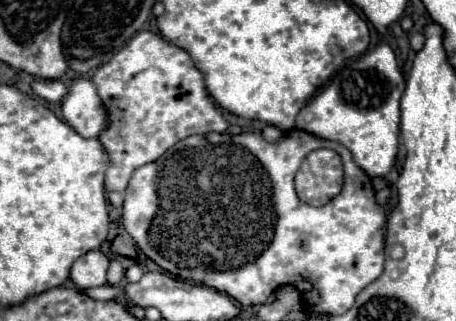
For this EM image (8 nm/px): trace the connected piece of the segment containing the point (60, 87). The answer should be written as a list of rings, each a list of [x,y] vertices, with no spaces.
[[[34,81],[32,89],[34,89],[34,93],[38,97],[42,97],[42,99],[46,99],[50,103],[62,101],[64,95],[68,93],[68,87],[62,81]]]

